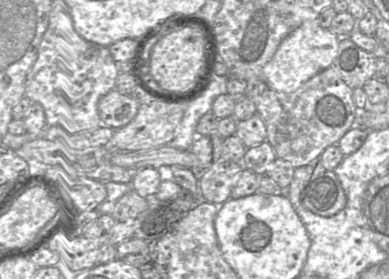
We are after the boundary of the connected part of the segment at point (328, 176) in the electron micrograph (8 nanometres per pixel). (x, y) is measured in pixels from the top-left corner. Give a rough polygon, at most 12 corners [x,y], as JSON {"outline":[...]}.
{"outline":[[321,164],[301,193],[310,212],[331,217],[346,194],[334,170]]}

